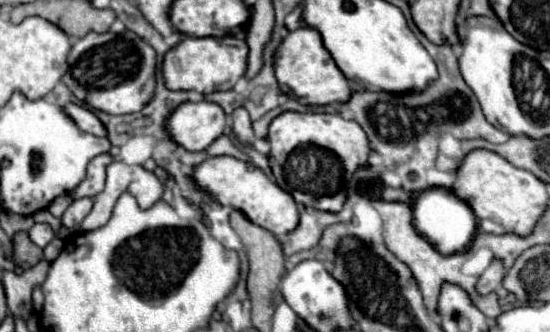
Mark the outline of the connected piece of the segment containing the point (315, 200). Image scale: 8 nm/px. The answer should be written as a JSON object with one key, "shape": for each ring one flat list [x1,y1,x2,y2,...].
{"shape":[[283,112,269,124,267,142,271,146,269,162,275,182,289,192,297,204,327,212,341,210,345,202,341,180,351,176,359,166,365,166,369,156,369,142,363,128,353,120,341,118,340,114]]}

